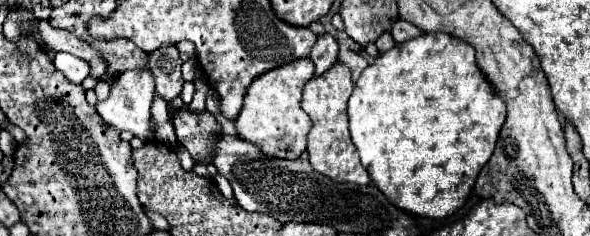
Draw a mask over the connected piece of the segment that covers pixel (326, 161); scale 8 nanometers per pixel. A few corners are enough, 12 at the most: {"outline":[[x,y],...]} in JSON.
{"outline":[[336,61],[304,85],[312,119],[310,163],[342,183],[366,185],[348,133],[350,67]]}

